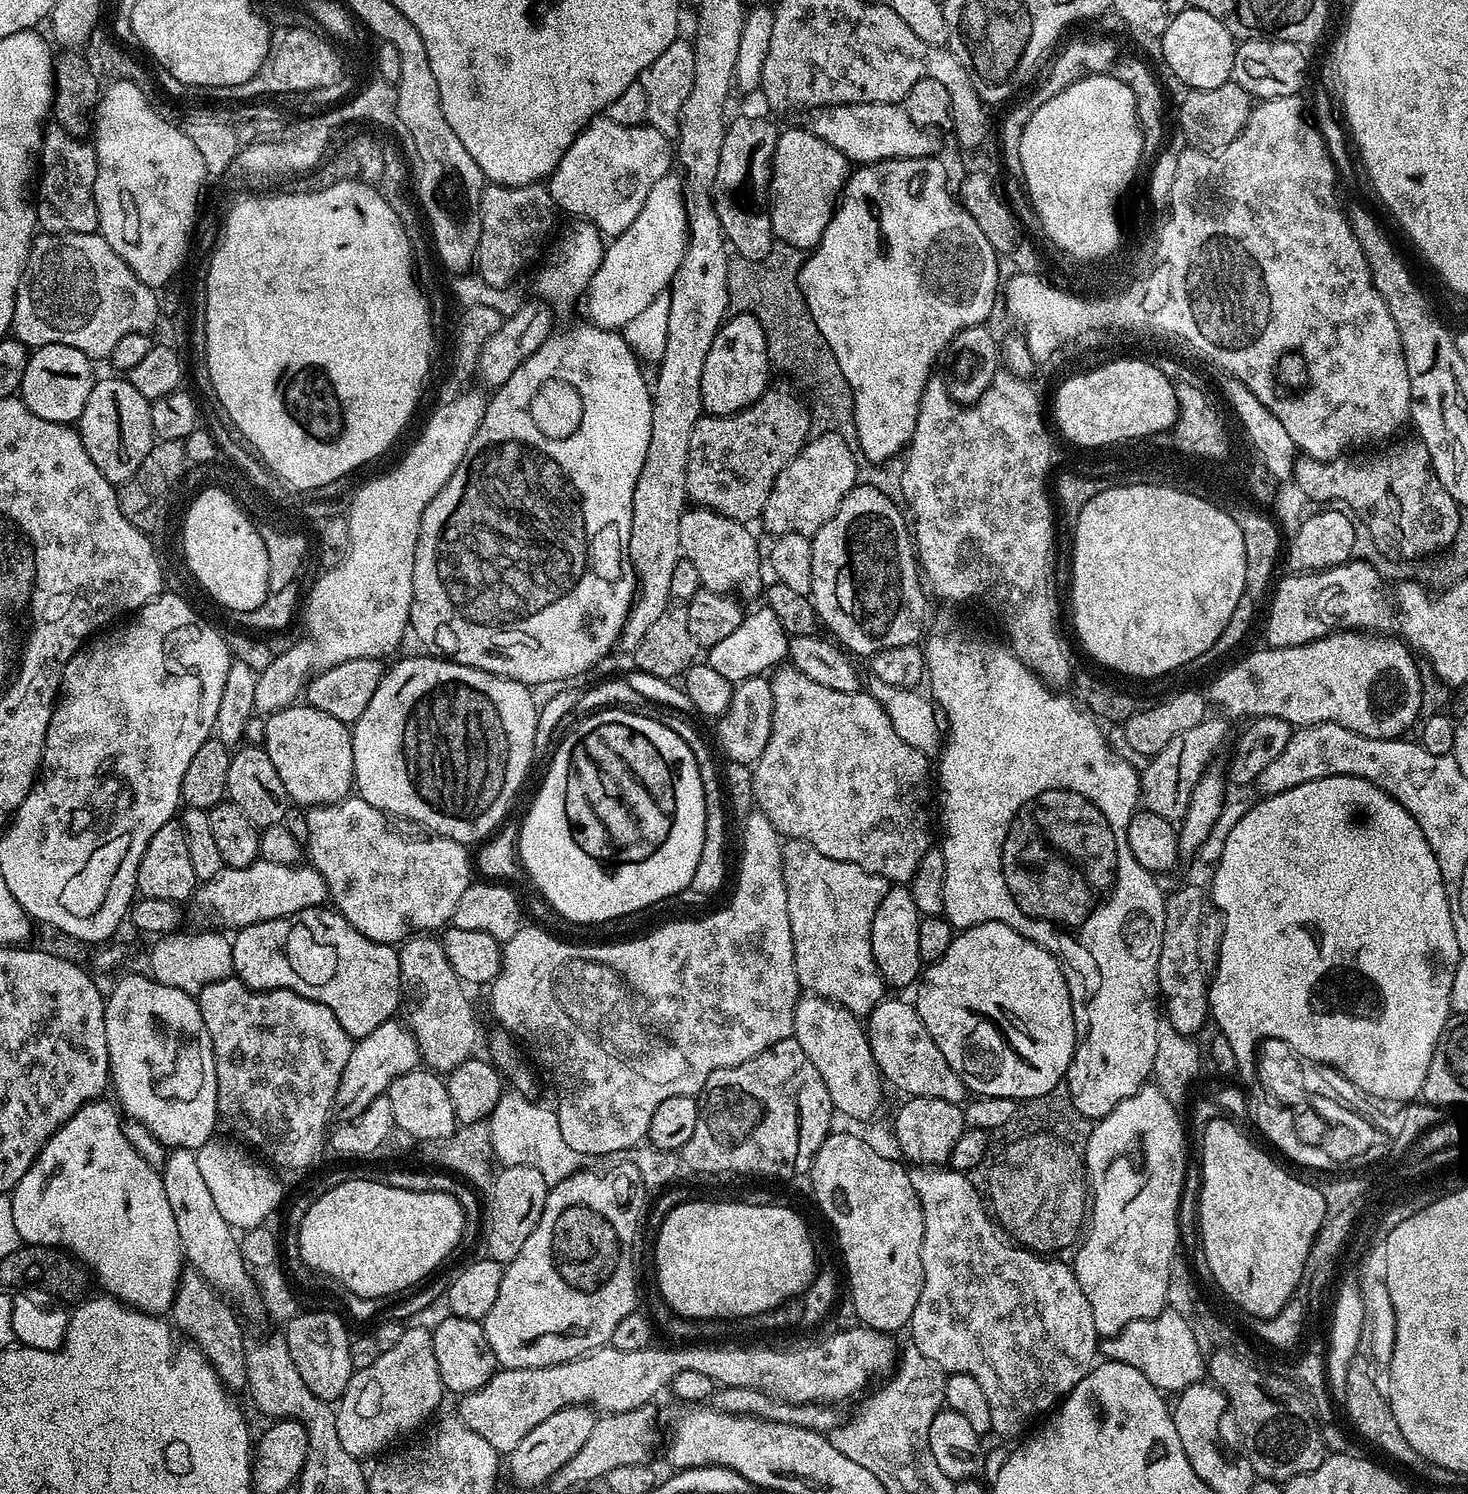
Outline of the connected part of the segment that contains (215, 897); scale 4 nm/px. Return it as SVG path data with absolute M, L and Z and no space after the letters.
M262 859L255 860L250 866L242 866L241 868L224 867L214 878L203 881L194 893L194 901L196 900L197 906L202 911L209 912L218 923L232 928L231 930L239 930L267 920L277 920L283 916L292 916L307 908L318 908L328 899L328 887L322 874L318 874L316 868L300 864L278 866L274 862L266 862Z

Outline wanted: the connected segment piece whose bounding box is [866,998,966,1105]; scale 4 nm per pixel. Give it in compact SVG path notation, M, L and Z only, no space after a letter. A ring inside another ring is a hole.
M891 998L881 1000L866 1017L866 1031L881 1077L887 1083L889 1080L898 1091L904 1092L905 1097L929 1096L959 1105L965 1103L964 1084L958 1074L950 1070L946 1058L942 1058L942 1050L934 1046L934 1038L930 1038L930 1030L926 1030L922 1018L916 1013L915 1003L908 1001L907 1004L904 1000Z

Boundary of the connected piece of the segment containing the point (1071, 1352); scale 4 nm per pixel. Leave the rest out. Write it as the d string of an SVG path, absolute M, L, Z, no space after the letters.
M912 1166L908 1177L918 1194L924 1219L924 1289L910 1321L911 1343L930 1362L938 1362L945 1374L970 1374L982 1386L986 1402L990 1402L992 1432L1016 1436L1039 1412L1055 1409L1058 1401L1096 1367L1098 1337L1090 1302L1082 1294L1082 1286L1078 1286L1071 1263L1045 1258L1012 1242L1004 1244L1005 1237L986 1211L981 1189L979 1192L965 1173L954 1172L948 1166Z

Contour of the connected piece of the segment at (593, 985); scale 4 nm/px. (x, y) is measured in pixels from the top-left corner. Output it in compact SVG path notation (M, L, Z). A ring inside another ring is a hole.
M753 810L742 827L744 853L740 856L740 877L736 880L736 893L732 901L721 912L712 912L701 920L676 920L653 930L641 940L624 940L621 944L567 944L540 928L522 926L514 938L503 945L502 966L496 979L490 985L488 1000L501 1029L515 1038L525 1049L550 1048L550 1066L544 1071L546 1078L572 1080L580 1086L572 1086L578 1096L588 1096L588 1108L630 1108L630 1116L654 1118L654 1110L666 1098L675 1096L696 1096L703 1093L706 1078L714 1070L738 1066L792 1036L794 1010L802 995L798 974L794 970L794 942L790 934L790 914L786 910L786 886L784 885L784 854L782 837L764 813Z

